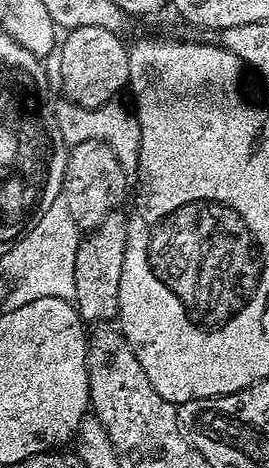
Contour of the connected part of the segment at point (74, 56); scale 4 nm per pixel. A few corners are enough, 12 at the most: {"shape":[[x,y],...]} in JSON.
{"shape":[[106,28],[67,31],[60,82],[86,109],[128,86],[128,46]]}

